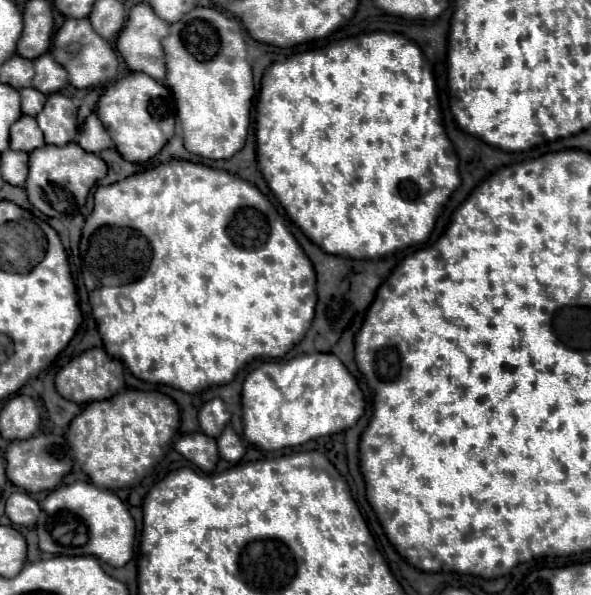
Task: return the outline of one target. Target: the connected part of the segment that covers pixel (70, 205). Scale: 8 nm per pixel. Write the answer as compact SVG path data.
M68 143L64 147L44 145L30 153L28 179L44 191L44 197L48 199L52 209L56 209L58 213L78 215L80 209L86 205L88 191L102 177L106 177L106 163L94 153L86 153L84 149L80 149L76 143Z

